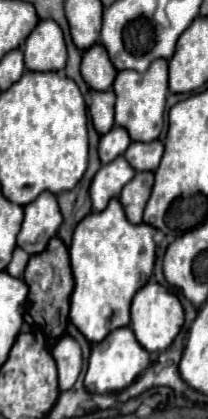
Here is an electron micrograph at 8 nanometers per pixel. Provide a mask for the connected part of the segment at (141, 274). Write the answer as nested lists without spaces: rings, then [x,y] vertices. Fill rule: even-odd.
[[[116,198],[110,200],[106,210],[88,214],[76,226],[70,246],[76,280],[70,296],[70,320],[88,342],[102,342],[112,330],[130,324],[130,302],[152,276],[154,232],[148,224],[130,224]]]

